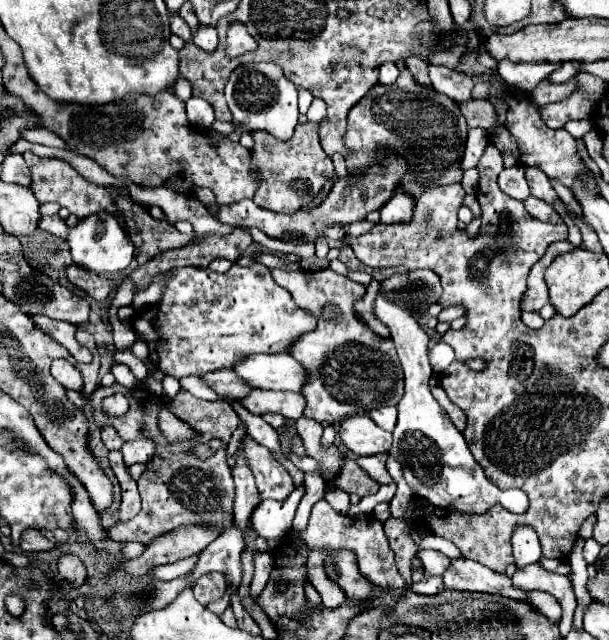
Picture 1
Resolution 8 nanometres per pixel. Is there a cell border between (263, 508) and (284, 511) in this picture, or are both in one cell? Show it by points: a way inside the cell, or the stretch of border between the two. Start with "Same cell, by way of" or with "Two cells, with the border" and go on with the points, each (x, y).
Same cell, by way of (268, 518)

